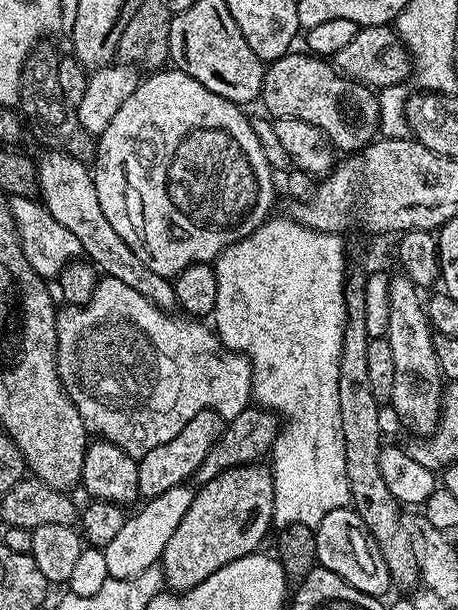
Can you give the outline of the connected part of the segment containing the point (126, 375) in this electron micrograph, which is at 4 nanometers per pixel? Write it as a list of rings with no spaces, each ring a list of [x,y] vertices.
[[[100,278],[93,297],[84,307],[64,306],[56,314],[57,373],[65,393],[73,401],[81,421],[85,421],[92,436],[108,439],[125,449],[137,461],[149,449],[173,441],[193,417],[202,411],[212,411],[230,421],[252,402],[251,363],[235,351],[223,346],[218,335],[206,322],[195,317],[171,319],[168,312],[150,303],[137,289],[129,289],[116,279]]]

